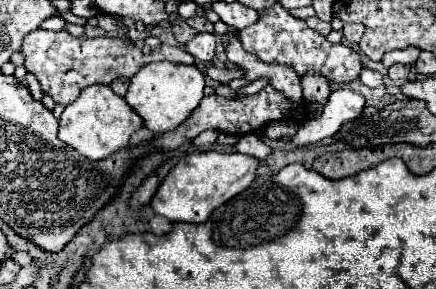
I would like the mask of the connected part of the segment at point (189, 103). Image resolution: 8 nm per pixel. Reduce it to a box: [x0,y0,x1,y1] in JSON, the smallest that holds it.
[125,62,205,134]

